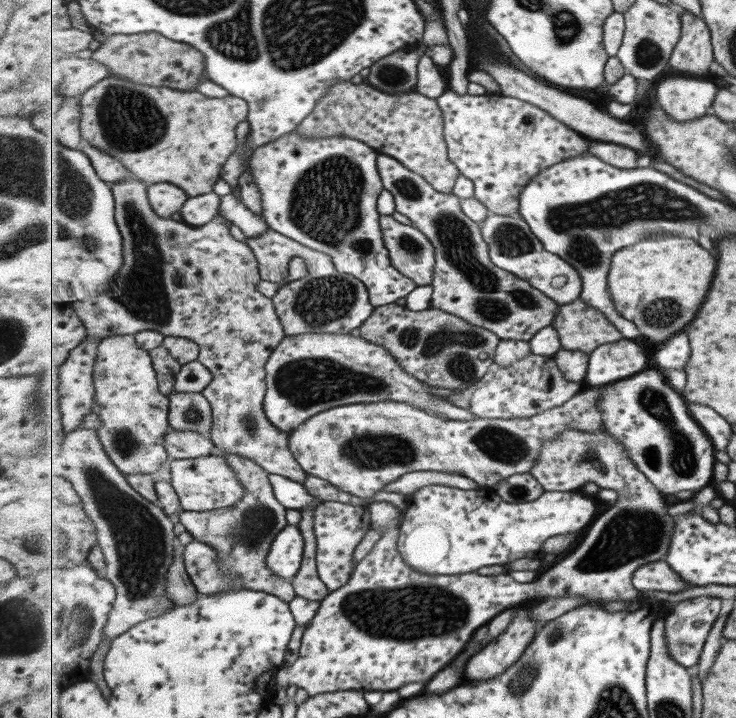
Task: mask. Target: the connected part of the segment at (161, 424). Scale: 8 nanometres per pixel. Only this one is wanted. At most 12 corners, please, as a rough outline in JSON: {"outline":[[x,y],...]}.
{"outline":[[136,335],[100,342],[97,434],[126,475],[167,462],[170,398]]}

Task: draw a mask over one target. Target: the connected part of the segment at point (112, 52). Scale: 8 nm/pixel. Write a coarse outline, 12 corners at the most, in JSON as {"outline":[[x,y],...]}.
{"outline":[[160,32],[108,35],[92,58],[147,86],[195,91],[205,54]]}

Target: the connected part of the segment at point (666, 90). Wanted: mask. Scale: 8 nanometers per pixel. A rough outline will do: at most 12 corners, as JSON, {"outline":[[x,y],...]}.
{"outline":[[695,75],[656,82],[655,100],[676,121],[712,114],[718,88]]}

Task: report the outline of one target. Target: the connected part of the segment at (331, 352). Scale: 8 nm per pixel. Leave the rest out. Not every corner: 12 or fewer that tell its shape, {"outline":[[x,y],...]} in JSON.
{"outline":[[357,332],[287,335],[263,401],[290,434],[327,410],[387,400],[478,418],[431,396]]}

